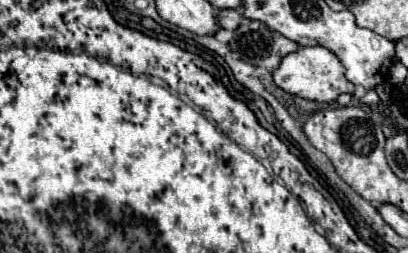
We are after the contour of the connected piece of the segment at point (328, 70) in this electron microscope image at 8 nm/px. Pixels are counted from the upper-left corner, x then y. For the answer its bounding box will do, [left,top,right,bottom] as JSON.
[274,47,354,103]

